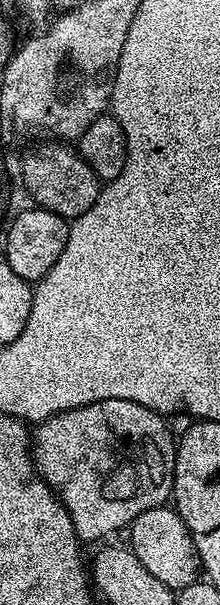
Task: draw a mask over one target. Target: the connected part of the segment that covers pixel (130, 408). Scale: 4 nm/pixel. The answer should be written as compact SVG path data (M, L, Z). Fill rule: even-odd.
M98 400L86 404L82 408L67 410L61 414L50 416L44 422L35 427L34 437L32 439L32 461L36 463L36 471L40 473L41 478L48 483L53 494L60 499L60 503L70 512L70 520L76 529L76 537L81 543L88 542L99 543L103 534L112 534L115 530L131 527L132 521L142 512L146 512L155 506L165 505L172 496L172 481L174 480L174 468L176 467L176 442L174 434L168 431L168 426L163 417L155 414L150 408L142 404L134 404L134 400Z

